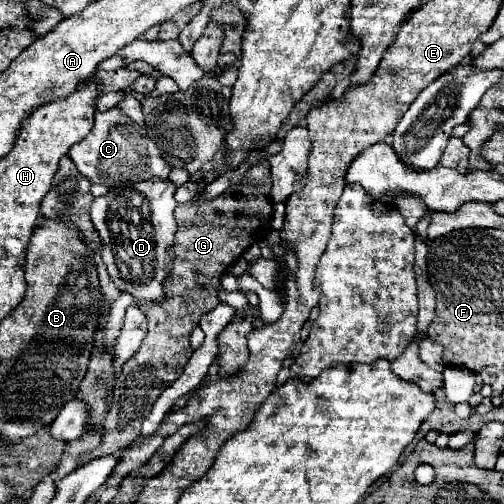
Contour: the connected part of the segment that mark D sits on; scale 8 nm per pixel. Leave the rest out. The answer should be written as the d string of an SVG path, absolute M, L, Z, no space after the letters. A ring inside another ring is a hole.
M146 180L134 184L120 184L116 188L110 188L106 196L96 198L90 208L90 220L104 244L102 260L108 268L108 274L116 284L116 288L120 292L128 292L136 300L136 304L148 304L148 302L160 304L164 300L164 280L172 272L174 234L178 230L174 220L174 208L176 208L174 192L176 186L170 180L150 180L150 182Z

